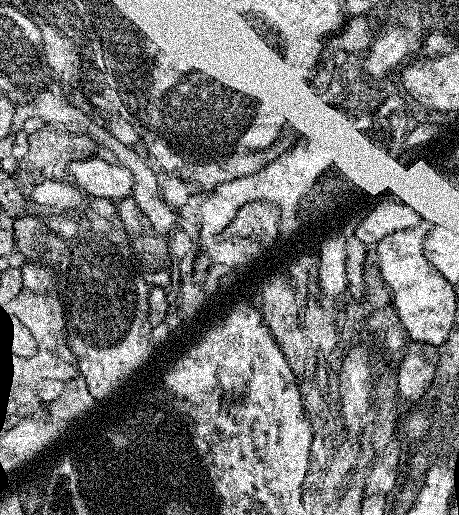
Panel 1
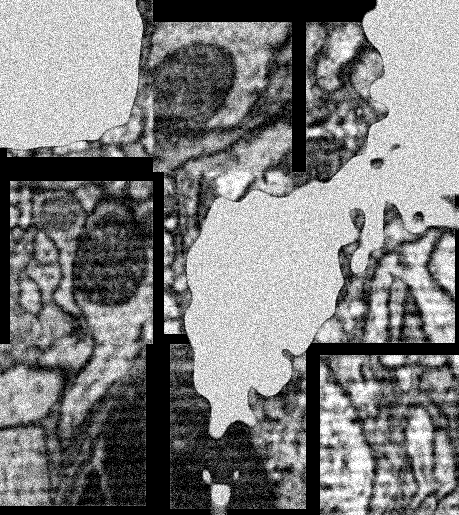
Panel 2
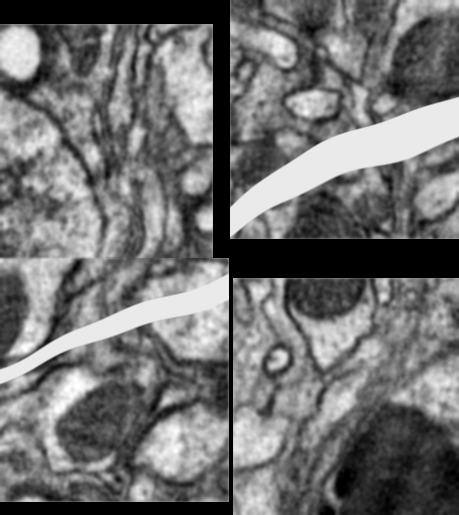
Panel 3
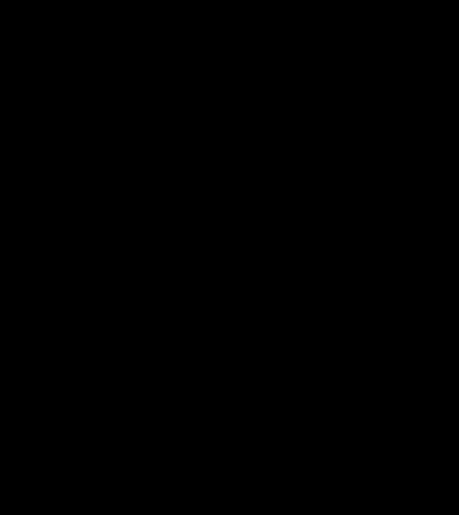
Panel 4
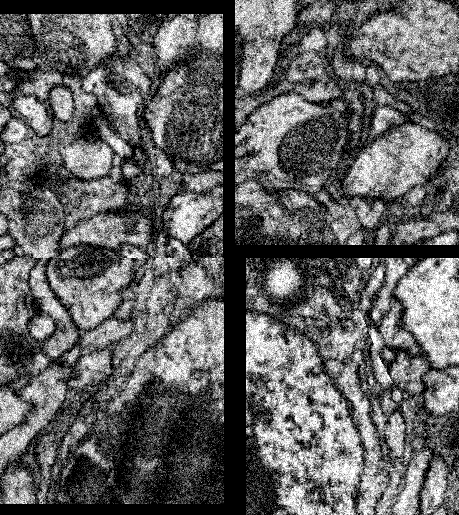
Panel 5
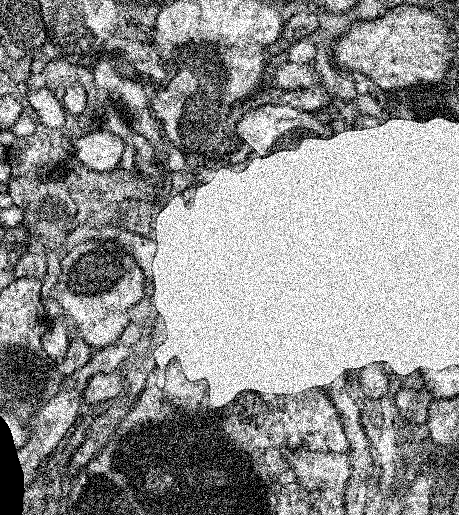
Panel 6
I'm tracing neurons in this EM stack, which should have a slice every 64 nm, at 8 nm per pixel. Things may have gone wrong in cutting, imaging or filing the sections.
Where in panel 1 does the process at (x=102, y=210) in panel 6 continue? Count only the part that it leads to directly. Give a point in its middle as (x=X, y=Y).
(x=136, y=221)

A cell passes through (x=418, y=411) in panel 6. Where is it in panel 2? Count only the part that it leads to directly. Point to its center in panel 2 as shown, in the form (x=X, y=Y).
(x=437, y=382)

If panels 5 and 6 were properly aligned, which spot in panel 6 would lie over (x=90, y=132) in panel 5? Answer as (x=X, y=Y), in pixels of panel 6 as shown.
(x=102, y=124)

